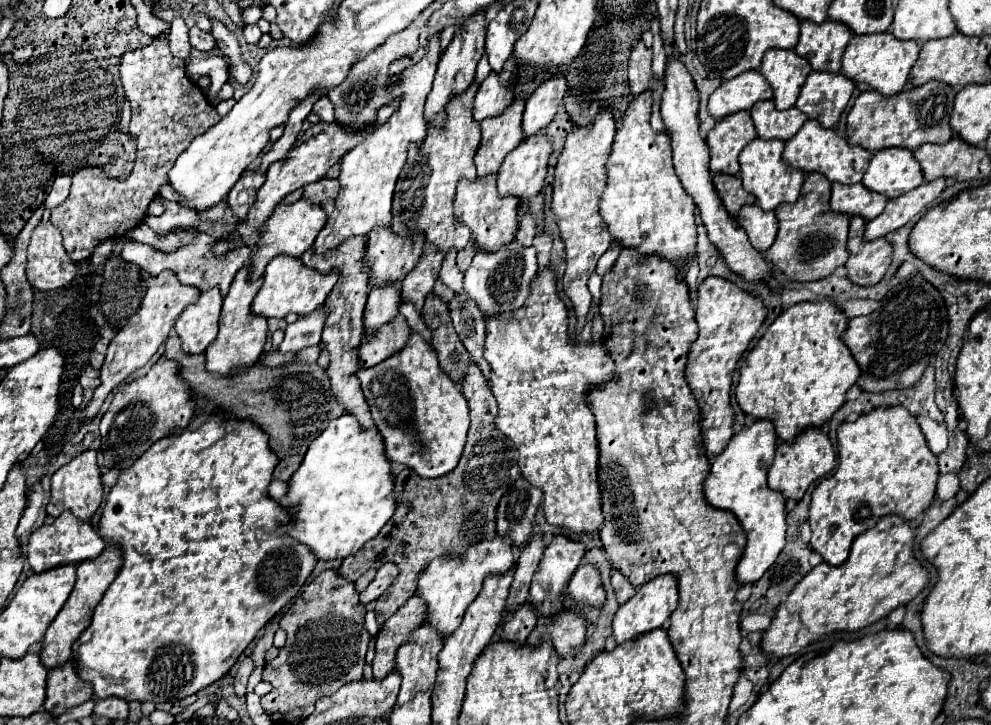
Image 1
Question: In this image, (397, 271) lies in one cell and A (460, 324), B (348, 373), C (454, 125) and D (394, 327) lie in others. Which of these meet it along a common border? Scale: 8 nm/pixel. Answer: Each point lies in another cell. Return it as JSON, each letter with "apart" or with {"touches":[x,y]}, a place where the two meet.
{"A":"apart","B":{"touches":[363,266]},"C":{"touches":[408,238]},"D":"apart"}

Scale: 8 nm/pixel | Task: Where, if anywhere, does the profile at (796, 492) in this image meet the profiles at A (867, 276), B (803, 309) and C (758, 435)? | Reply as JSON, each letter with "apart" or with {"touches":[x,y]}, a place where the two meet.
{"A":"apart","B":{"touches":[799,432]},"C":{"touches":[766,474]}}

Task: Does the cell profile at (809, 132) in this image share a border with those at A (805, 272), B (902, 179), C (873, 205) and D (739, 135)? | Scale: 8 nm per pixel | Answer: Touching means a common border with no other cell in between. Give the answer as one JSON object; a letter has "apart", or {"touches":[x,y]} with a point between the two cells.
{"A":{"touches":[821,173]},"B":{"touches":[867,166]},"C":{"touches":[846,183]},"D":"apart"}

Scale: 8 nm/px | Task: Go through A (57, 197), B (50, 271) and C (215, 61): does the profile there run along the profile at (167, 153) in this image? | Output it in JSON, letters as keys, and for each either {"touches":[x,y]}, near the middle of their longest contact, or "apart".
{"A":{"touches":[66,197]},"B":{"touches":[62,241]},"C":{"touches":[186,72]}}

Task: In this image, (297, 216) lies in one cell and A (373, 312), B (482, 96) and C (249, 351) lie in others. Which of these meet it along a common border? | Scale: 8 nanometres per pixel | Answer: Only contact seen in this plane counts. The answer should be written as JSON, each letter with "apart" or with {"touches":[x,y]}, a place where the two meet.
{"A":"apart","B":"apart","C":{"touches":[248,273]}}

